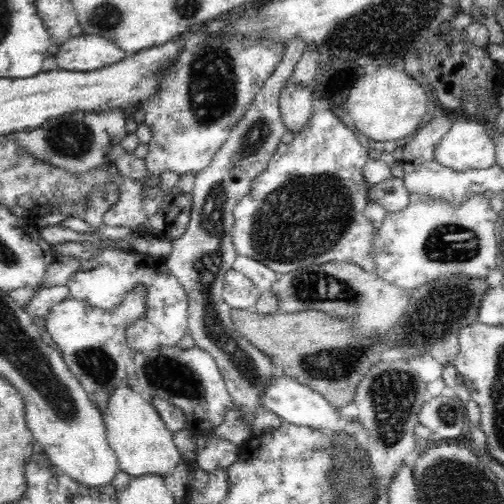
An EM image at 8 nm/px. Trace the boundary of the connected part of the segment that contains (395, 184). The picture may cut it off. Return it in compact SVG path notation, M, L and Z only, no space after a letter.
M394 176L369 185L368 189L369 202L380 204L388 213L403 209L409 203L409 194L403 179Z

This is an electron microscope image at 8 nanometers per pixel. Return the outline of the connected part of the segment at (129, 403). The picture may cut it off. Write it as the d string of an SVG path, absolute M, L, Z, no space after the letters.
M120 384L108 393L107 404L104 404L103 419L107 441L118 457L118 470L128 473L130 478L144 473L158 473L168 478L175 466L178 466L182 453L172 441L173 432L168 430L158 415L148 396L140 390L133 390L127 384Z

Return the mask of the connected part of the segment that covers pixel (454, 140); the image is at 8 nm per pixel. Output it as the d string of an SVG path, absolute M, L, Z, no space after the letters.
M468 116L454 121L436 146L434 157L438 163L456 171L493 165L495 144L488 124Z

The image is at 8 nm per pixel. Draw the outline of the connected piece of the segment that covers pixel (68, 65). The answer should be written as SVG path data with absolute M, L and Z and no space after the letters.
M94 33L71 37L55 54L60 69L72 72L90 72L106 68L128 56L112 40Z

